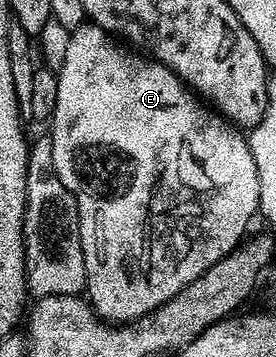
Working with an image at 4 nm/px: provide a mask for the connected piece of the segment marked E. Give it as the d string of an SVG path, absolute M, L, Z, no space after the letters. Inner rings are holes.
M89 22L80 25L76 31L70 33L68 51L64 54L64 66L60 66L60 70L56 73L58 77L56 110L48 124L50 127L48 143L52 146L52 166L60 182L64 182L64 186L76 198L78 207L80 246L84 246L84 270L86 271L84 292L88 297L90 307L103 320L114 326L128 324L132 320L148 315L176 294L180 294L184 286L196 282L196 278L200 278L200 274L216 266L220 258L234 251L239 244L243 243L247 235L246 227L253 222L254 216L256 220L259 215L258 199L260 198L260 182L256 174L256 162L252 158L249 139L226 117L218 115L213 108L203 103L191 89L182 83L182 79L171 68L129 47L126 49L121 46L126 47L119 43L111 33Z

